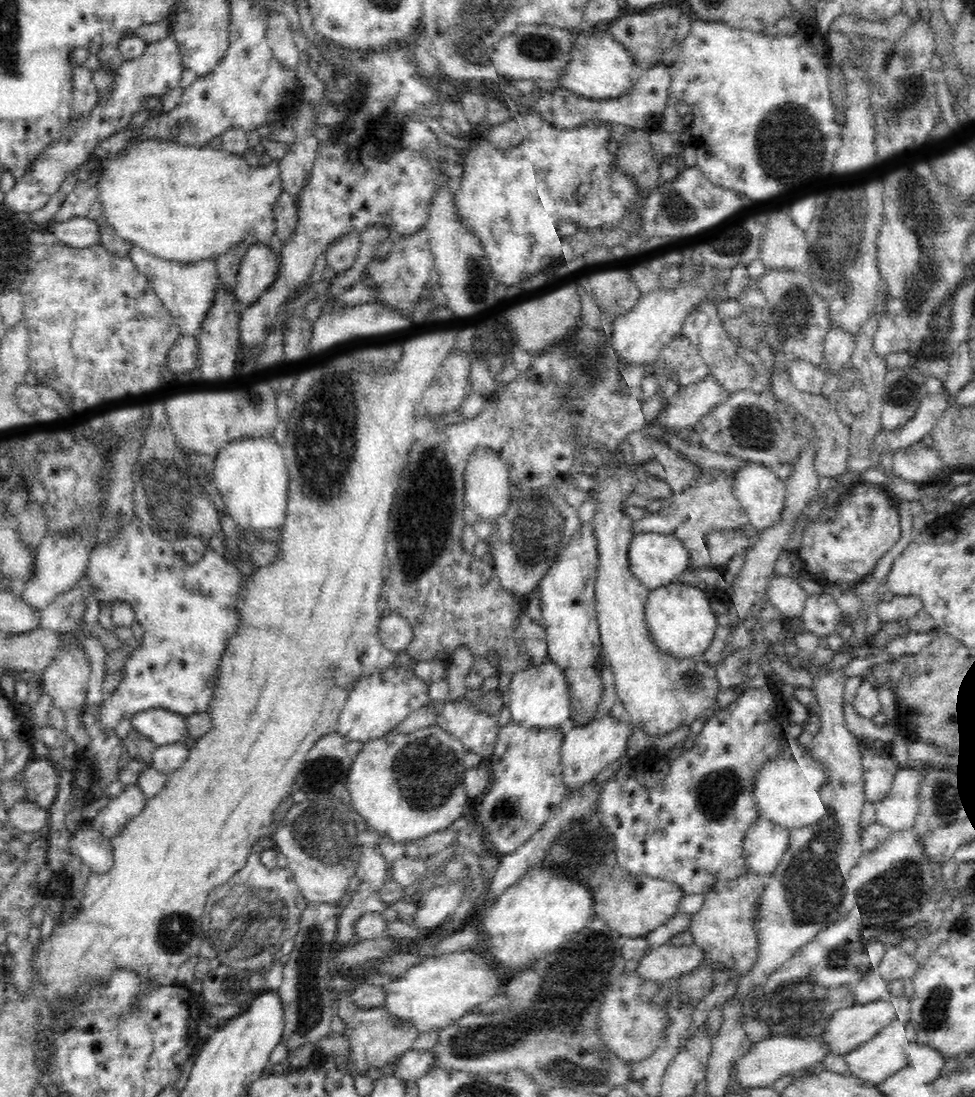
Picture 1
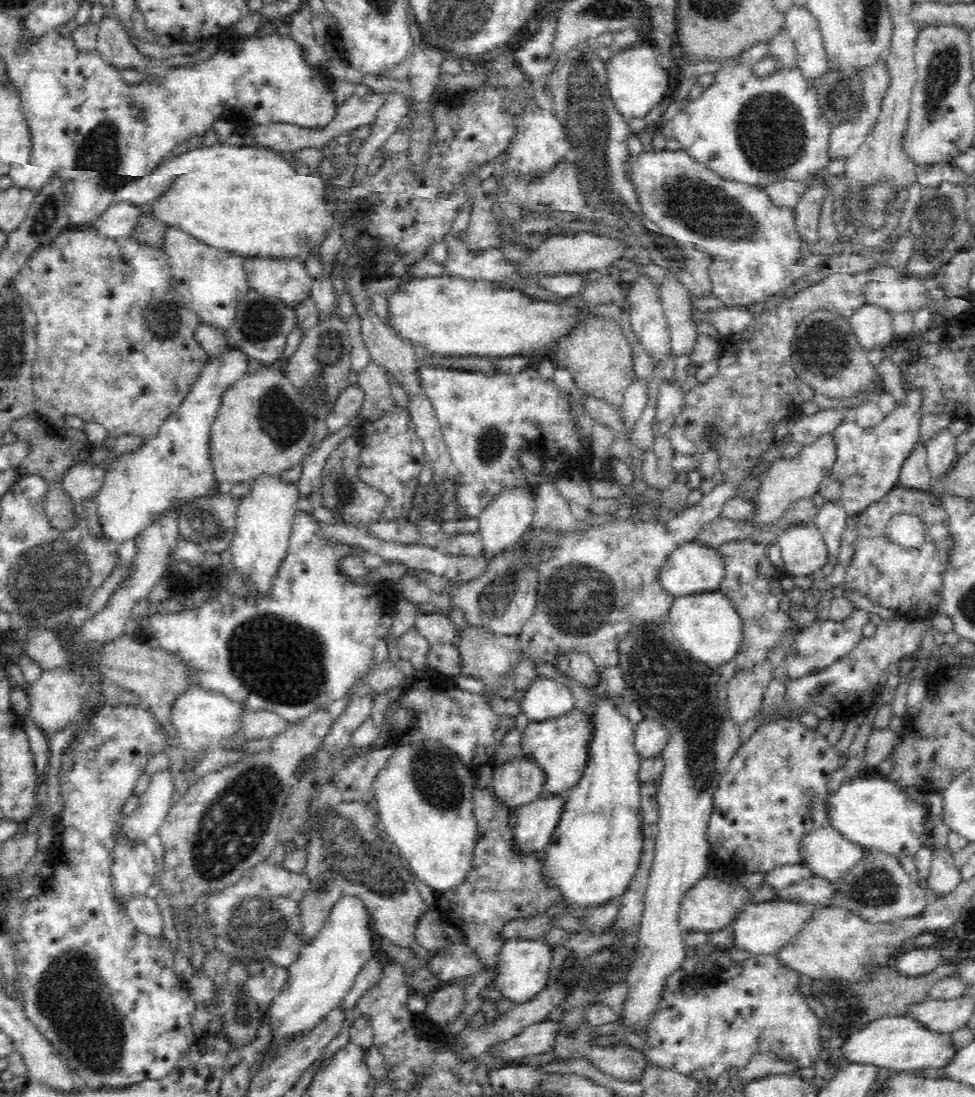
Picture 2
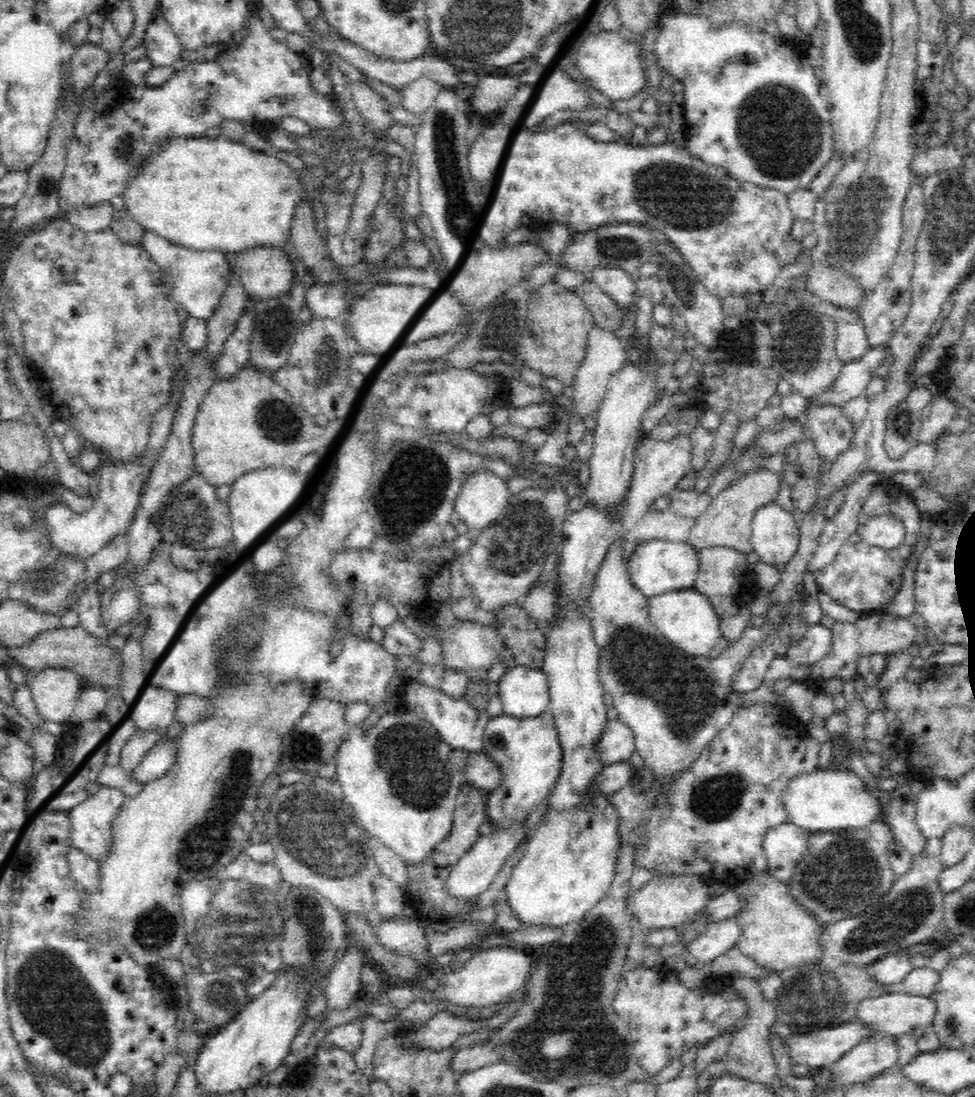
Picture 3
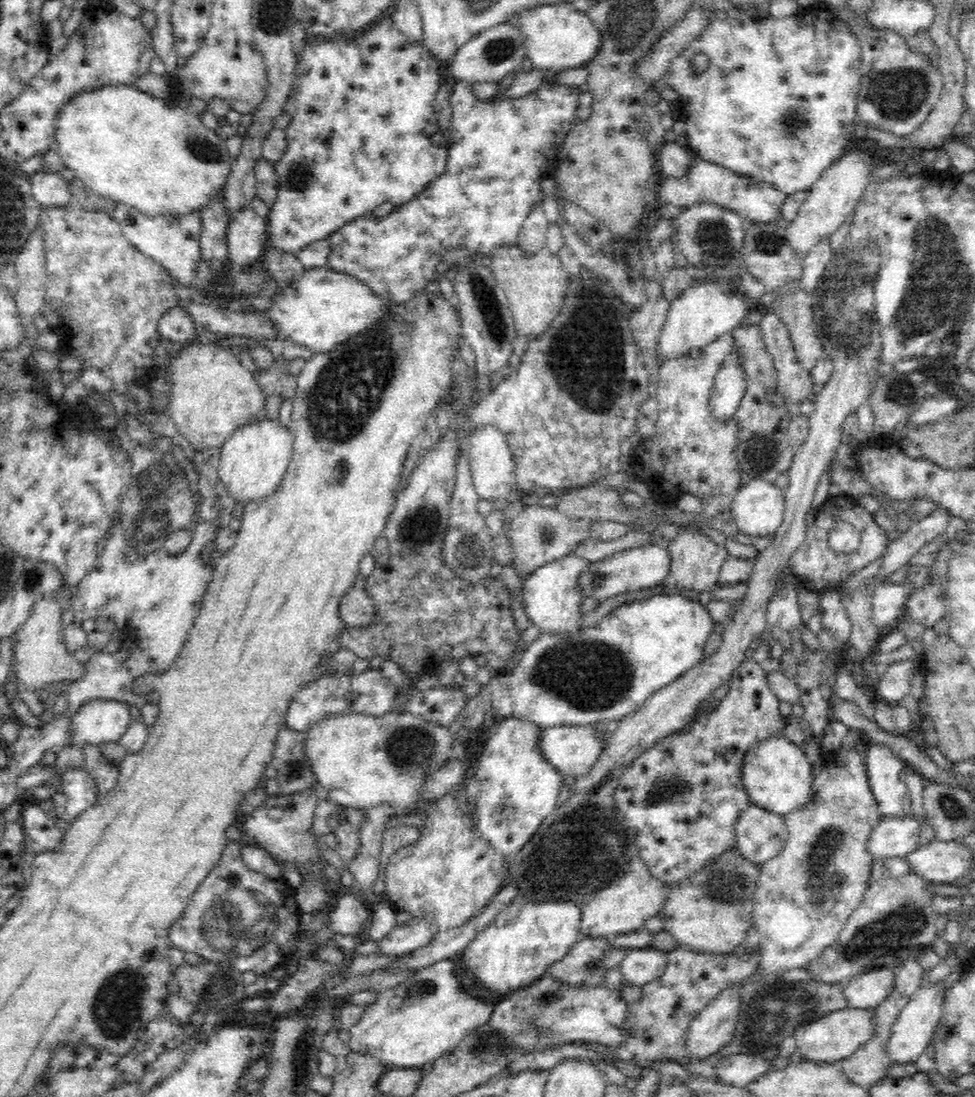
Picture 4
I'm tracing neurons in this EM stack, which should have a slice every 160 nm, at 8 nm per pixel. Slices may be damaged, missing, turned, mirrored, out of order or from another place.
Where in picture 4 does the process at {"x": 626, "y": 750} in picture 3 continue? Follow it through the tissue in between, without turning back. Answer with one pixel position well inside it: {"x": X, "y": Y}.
{"x": 570, "y": 751}

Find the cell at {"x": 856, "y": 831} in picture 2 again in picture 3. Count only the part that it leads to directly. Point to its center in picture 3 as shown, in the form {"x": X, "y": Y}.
{"x": 836, "y": 799}

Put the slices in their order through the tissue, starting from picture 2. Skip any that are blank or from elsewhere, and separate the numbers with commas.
2, 3, 1, 4

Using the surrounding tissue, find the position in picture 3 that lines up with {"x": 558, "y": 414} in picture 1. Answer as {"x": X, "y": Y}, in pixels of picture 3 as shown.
{"x": 556, "y": 423}

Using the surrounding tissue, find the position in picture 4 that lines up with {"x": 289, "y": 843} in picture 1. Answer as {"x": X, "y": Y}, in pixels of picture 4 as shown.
{"x": 277, "y": 839}

